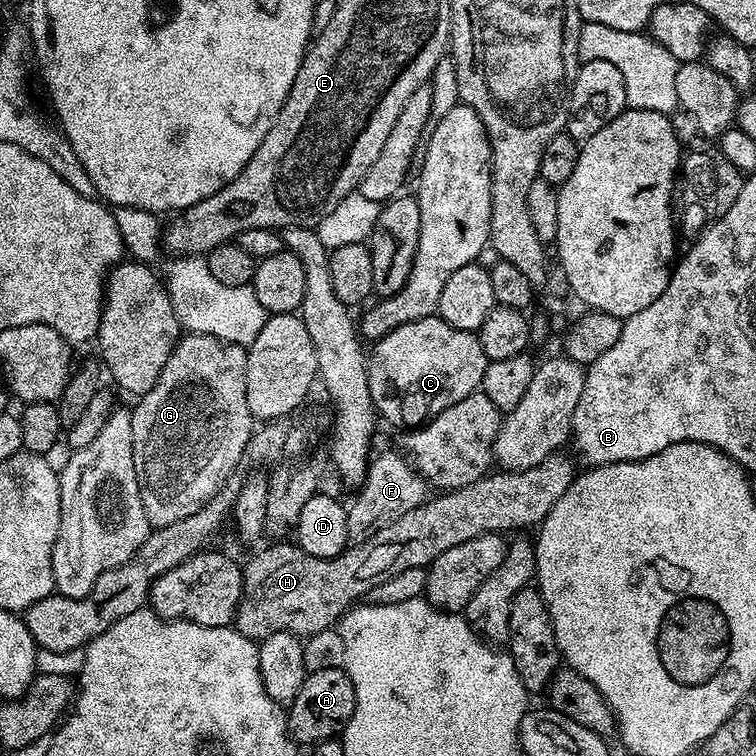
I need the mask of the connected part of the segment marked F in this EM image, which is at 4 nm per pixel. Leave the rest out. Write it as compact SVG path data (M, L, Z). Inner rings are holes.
M382 452L371 459L363 485L357 491L356 503L347 507L348 537L353 543L368 540L427 499L427 481L403 453L397 452Z

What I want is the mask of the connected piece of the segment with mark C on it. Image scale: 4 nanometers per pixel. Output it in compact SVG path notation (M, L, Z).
M433 314L406 322L390 334L375 341L373 350L367 357L368 361L368 389L372 395L372 401L377 413L384 416L392 424L401 424L401 429L415 430L432 420L442 410L454 406L454 402L462 402L470 393L477 391L484 377L484 371L488 365L486 354L482 350L482 342L475 332L458 330L450 326L439 315Z

